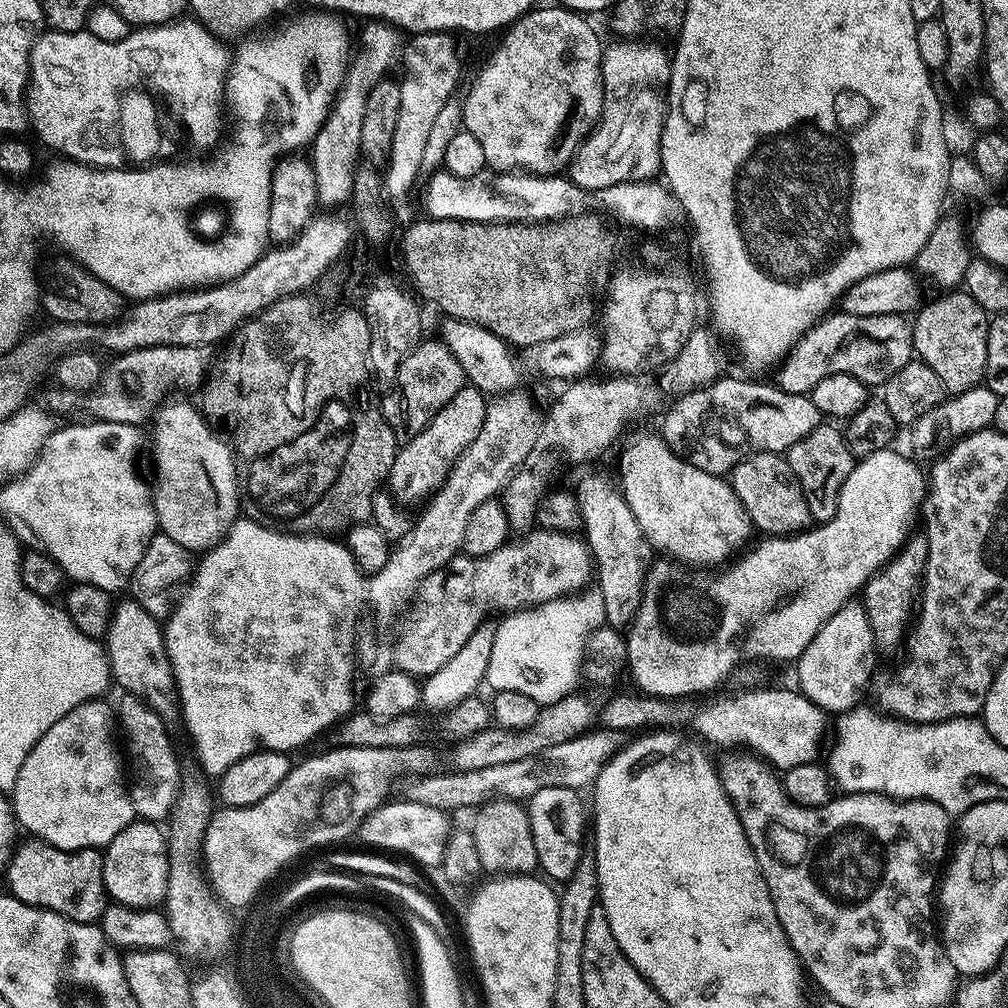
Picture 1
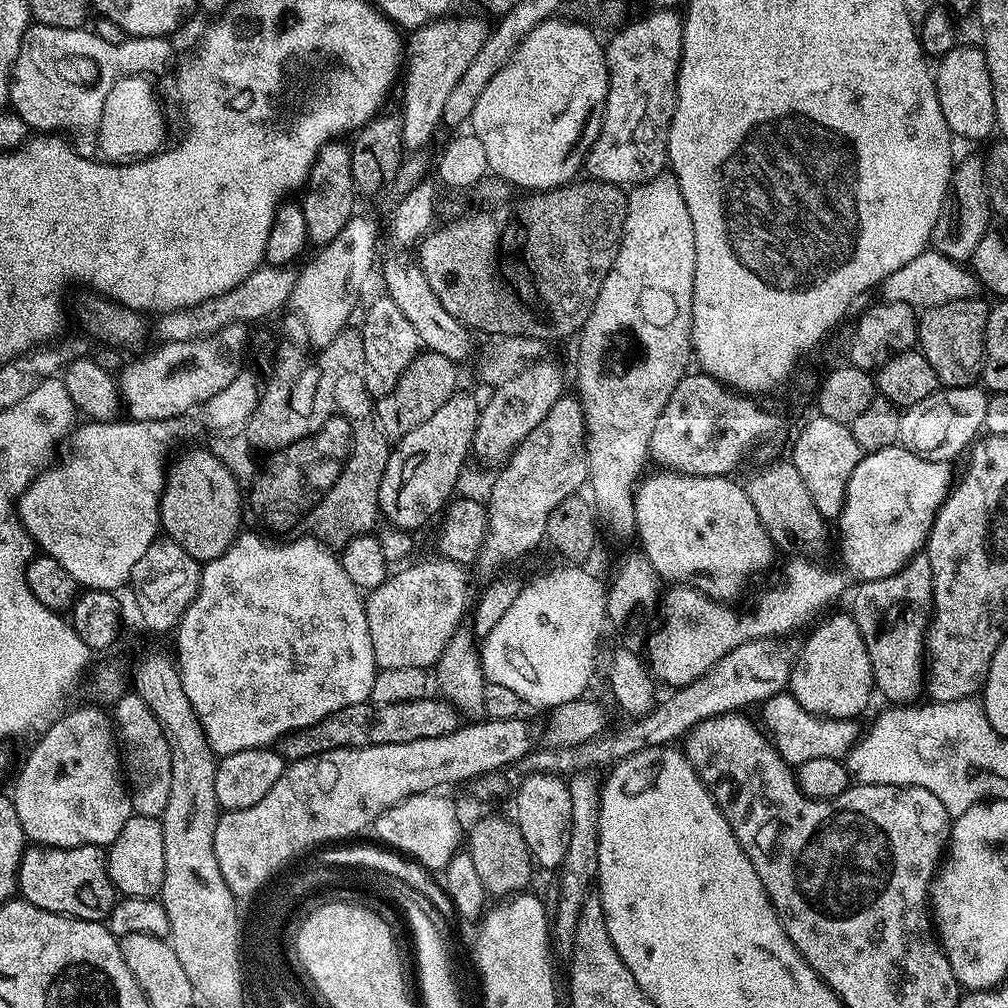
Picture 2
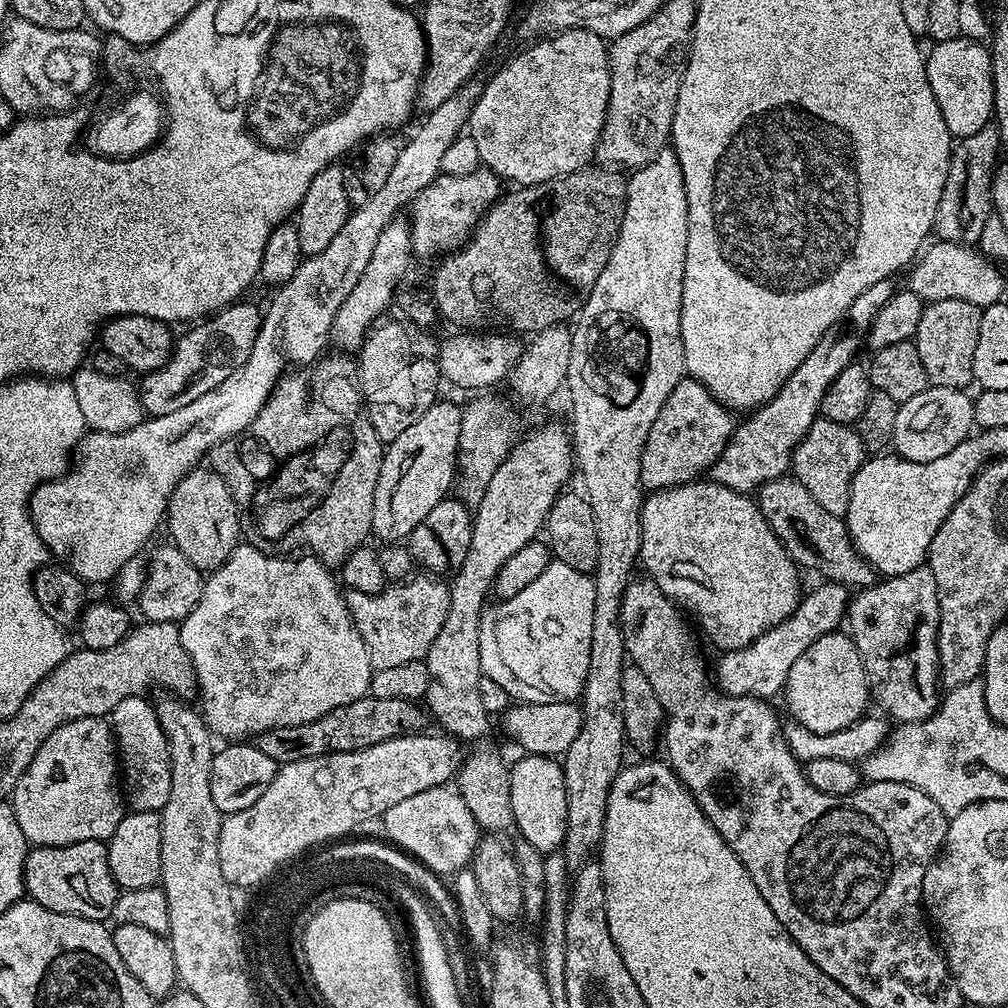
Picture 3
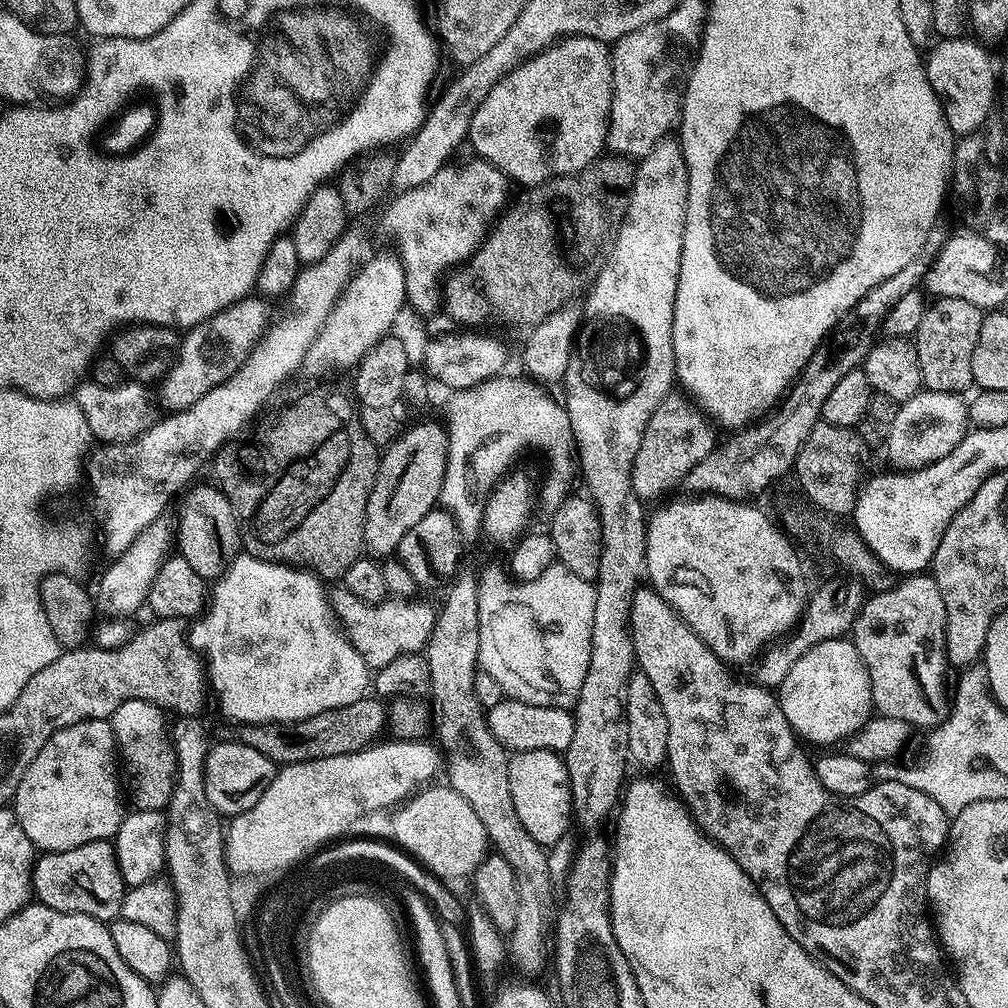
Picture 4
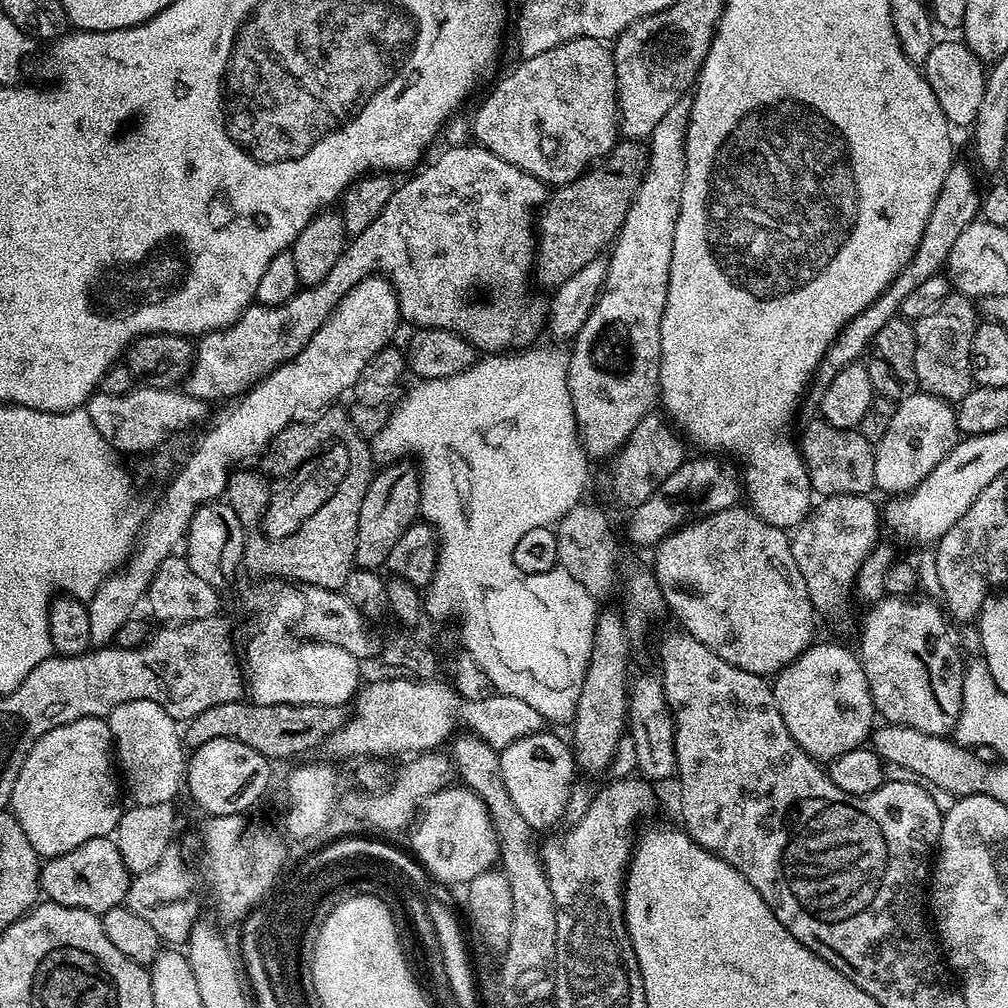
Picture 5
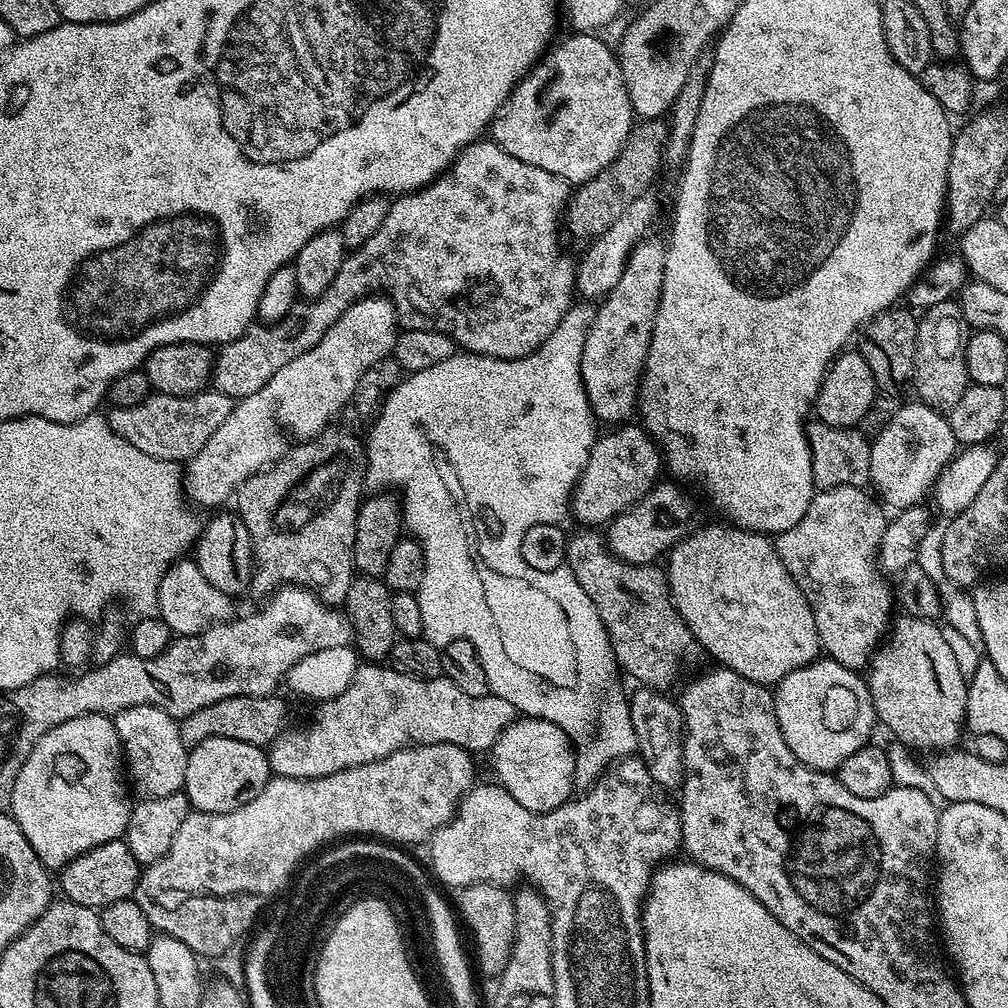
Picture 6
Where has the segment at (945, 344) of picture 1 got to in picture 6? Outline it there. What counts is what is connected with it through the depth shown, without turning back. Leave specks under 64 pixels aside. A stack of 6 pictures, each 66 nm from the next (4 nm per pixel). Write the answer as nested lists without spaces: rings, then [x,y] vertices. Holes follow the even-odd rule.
[[[951,299],[927,309],[919,317],[916,329],[916,369],[912,375],[916,388],[915,399],[937,410],[952,408],[954,402],[966,394],[970,383],[966,370],[966,346],[970,329],[964,321],[959,303]]]

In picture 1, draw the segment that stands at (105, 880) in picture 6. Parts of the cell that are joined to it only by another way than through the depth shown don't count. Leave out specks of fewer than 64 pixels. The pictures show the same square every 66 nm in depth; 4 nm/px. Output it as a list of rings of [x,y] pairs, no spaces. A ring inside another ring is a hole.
[[[28,838],[23,844],[24,841],[13,851],[12,859],[6,865],[7,891],[30,906],[49,908],[52,912],[83,924],[99,921],[110,903],[104,885],[103,855],[95,848],[67,852],[35,838]]]

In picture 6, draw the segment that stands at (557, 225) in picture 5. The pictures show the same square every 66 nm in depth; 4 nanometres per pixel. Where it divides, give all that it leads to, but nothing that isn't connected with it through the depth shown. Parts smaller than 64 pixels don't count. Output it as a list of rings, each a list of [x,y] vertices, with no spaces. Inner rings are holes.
[[[641,119],[633,123],[630,134],[626,138],[626,146],[614,158],[606,170],[602,170],[594,178],[579,185],[571,193],[566,209],[566,232],[577,236],[583,242],[600,236],[622,215],[622,210],[630,206],[639,196],[649,191],[648,187],[656,180],[660,172],[660,164],[665,163],[664,143],[668,137],[668,126],[663,119]]]

